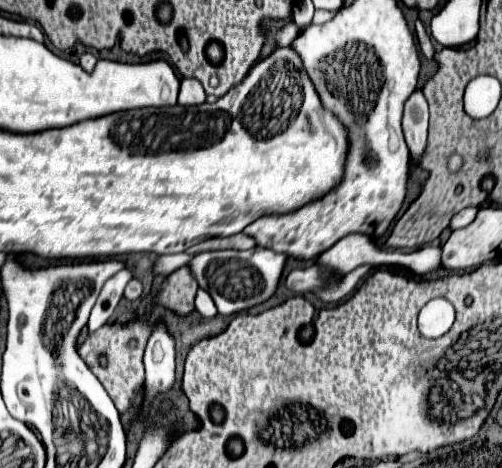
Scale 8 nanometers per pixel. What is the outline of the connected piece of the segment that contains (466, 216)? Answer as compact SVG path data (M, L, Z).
M467 207L467 209L463 209L463 211L459 211L457 215L453 215L453 219L451 219L451 229L461 229L461 227L467 227L473 219L475 219L475 215L477 215L477 211L479 211L479 207Z

